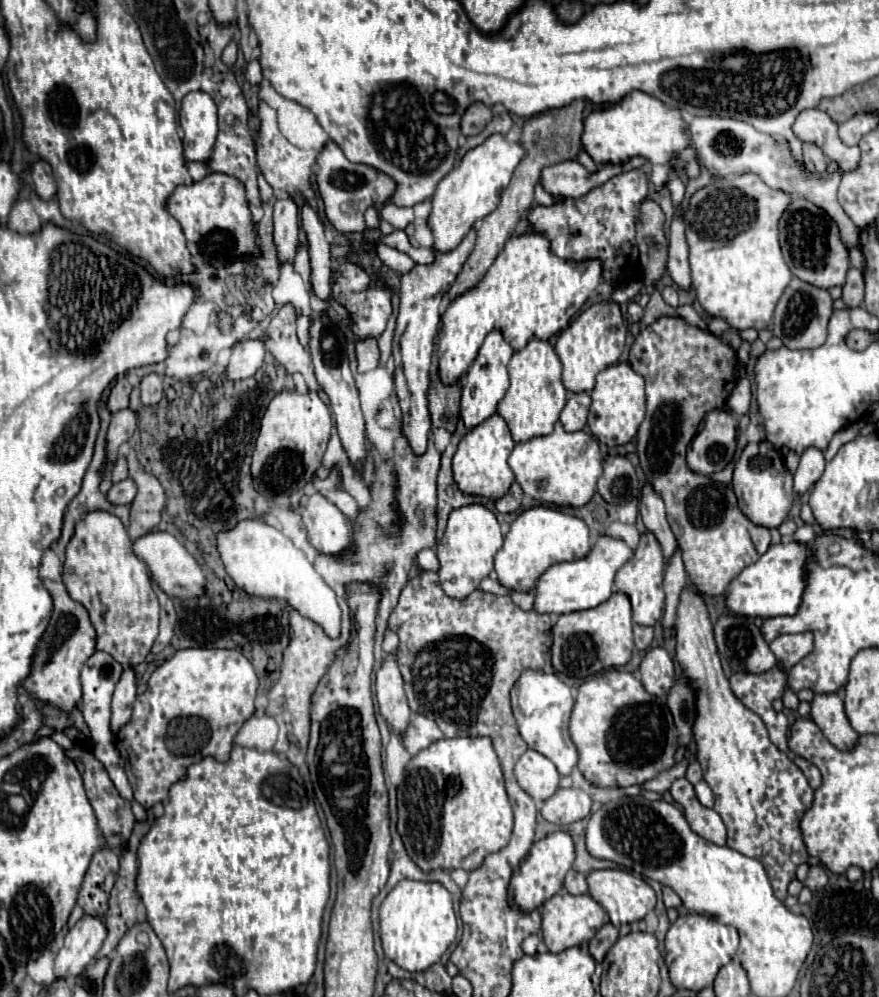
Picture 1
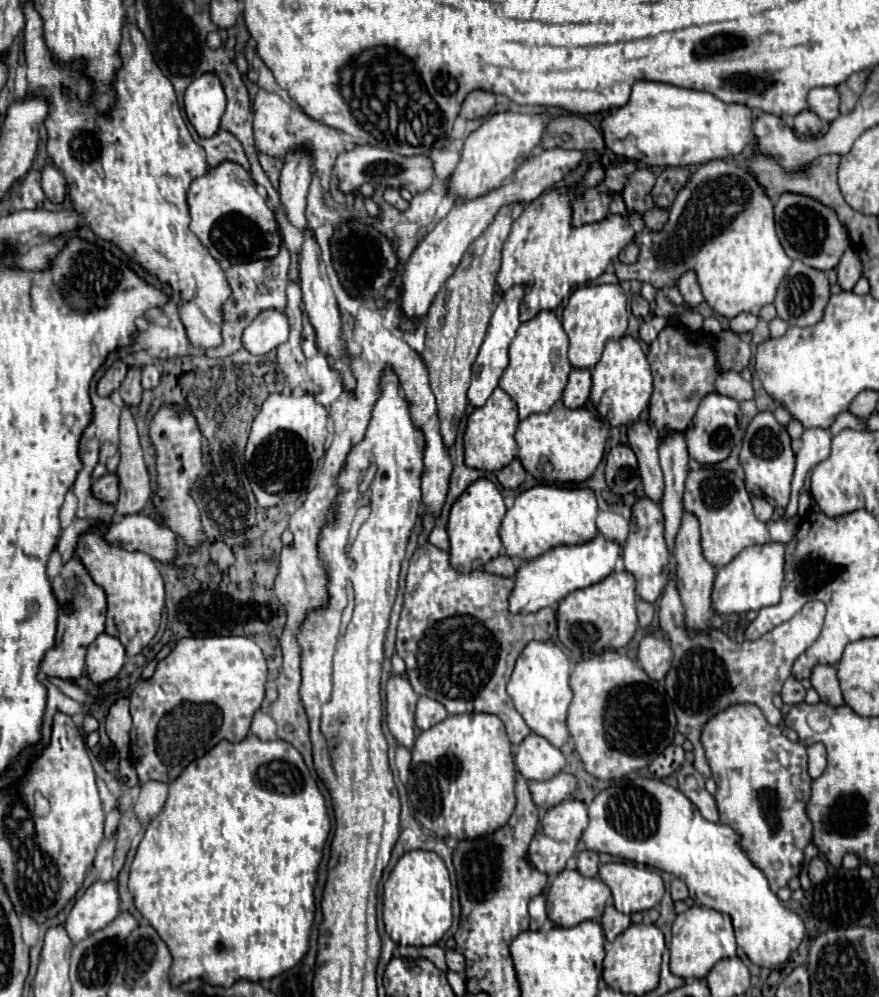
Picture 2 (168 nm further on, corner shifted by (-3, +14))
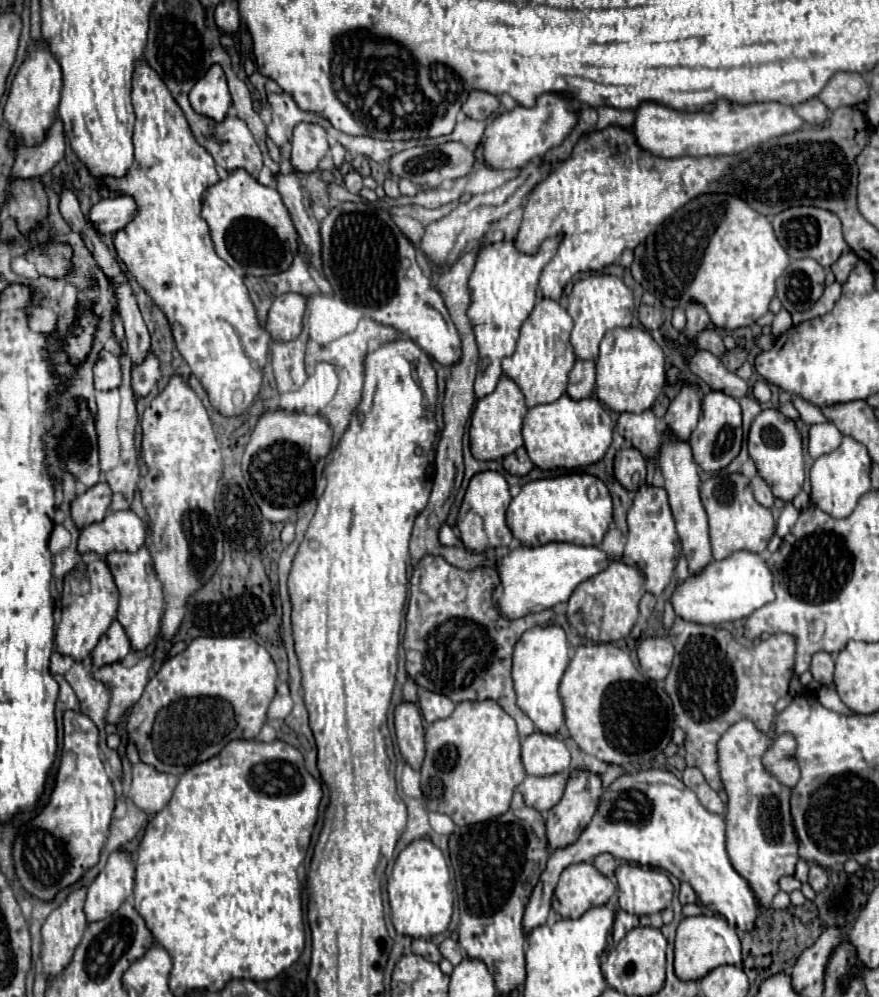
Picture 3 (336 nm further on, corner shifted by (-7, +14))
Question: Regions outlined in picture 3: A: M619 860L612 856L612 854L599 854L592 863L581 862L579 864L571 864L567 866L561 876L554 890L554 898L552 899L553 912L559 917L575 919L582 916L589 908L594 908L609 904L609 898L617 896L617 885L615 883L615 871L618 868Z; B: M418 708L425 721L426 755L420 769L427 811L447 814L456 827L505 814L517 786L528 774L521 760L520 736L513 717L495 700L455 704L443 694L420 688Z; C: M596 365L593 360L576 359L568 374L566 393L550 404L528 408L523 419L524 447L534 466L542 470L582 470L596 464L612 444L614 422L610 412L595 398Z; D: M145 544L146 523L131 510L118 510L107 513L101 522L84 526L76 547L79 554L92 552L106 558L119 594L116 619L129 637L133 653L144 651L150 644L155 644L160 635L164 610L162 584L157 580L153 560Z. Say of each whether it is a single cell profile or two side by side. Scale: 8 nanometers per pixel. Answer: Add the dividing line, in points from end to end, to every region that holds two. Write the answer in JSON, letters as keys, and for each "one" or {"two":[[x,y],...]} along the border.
{"A":{"two":[[592,862],[603,874],[614,880]]},"B":{"two":[[456,704],[447,717],[435,719],[427,725]]},"C":{"two":[[566,392],[573,399],[593,396]]},"D":{"two":[[144,547],[141,546],[135,552],[110,551],[104,557]]}}

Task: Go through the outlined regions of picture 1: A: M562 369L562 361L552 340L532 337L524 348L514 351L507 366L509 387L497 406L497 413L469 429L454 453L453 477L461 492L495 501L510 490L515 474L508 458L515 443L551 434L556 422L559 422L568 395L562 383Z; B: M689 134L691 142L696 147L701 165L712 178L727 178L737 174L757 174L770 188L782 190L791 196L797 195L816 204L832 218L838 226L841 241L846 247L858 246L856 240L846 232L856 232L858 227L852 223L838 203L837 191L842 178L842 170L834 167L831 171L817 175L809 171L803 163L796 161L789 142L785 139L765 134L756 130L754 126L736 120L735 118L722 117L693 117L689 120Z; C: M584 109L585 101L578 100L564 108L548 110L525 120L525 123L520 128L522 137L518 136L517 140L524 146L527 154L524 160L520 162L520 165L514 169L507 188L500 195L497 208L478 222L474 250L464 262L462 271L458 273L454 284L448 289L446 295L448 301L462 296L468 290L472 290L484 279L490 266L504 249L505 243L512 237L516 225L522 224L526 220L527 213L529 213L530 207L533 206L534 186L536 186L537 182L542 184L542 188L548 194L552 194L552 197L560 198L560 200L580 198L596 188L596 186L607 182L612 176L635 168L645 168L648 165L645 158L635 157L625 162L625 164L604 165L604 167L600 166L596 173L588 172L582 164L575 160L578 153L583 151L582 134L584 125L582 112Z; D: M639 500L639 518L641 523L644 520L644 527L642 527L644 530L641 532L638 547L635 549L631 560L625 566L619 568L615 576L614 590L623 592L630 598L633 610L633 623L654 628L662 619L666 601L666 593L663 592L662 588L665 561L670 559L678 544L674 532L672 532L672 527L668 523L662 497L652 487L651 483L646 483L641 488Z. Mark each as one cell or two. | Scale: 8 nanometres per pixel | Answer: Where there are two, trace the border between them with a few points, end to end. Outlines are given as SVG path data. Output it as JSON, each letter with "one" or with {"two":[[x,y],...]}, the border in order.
{"A":{"two":[[497,412],[504,420],[515,442]]},"B":"one","C":{"two":[[574,159],[547,165],[540,172],[538,176],[539,181]]},"D":{"two":[[644,530],[648,530],[655,537],[665,560]]}}

